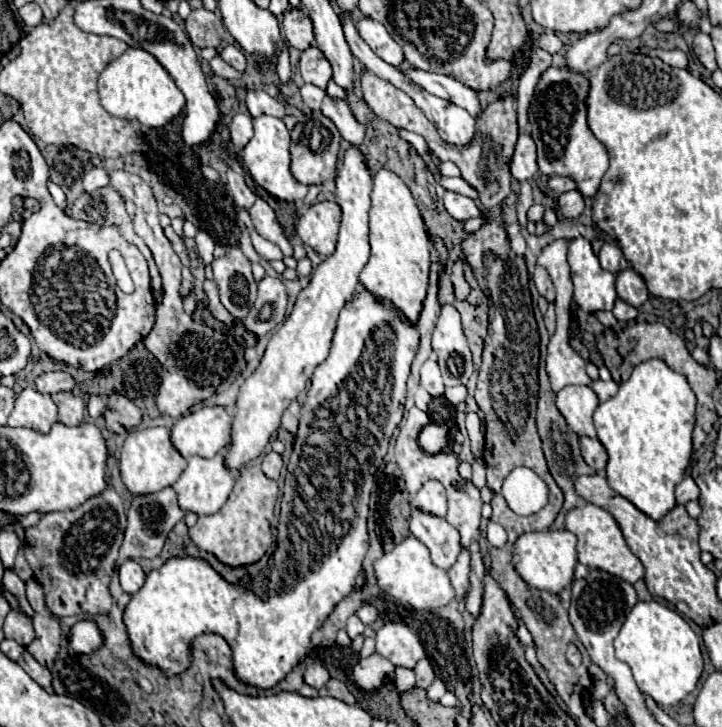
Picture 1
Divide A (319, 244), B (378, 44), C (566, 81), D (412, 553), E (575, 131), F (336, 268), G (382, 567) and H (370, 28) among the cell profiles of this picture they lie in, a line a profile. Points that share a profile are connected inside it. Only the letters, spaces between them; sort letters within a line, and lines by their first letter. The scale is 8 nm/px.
A
B H
C E
D G
F

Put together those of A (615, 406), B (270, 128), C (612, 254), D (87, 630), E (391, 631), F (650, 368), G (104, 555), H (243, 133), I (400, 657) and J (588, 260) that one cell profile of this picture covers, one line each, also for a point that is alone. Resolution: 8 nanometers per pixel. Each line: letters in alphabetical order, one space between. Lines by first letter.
A F
B
C
D
E I
G
H
J

